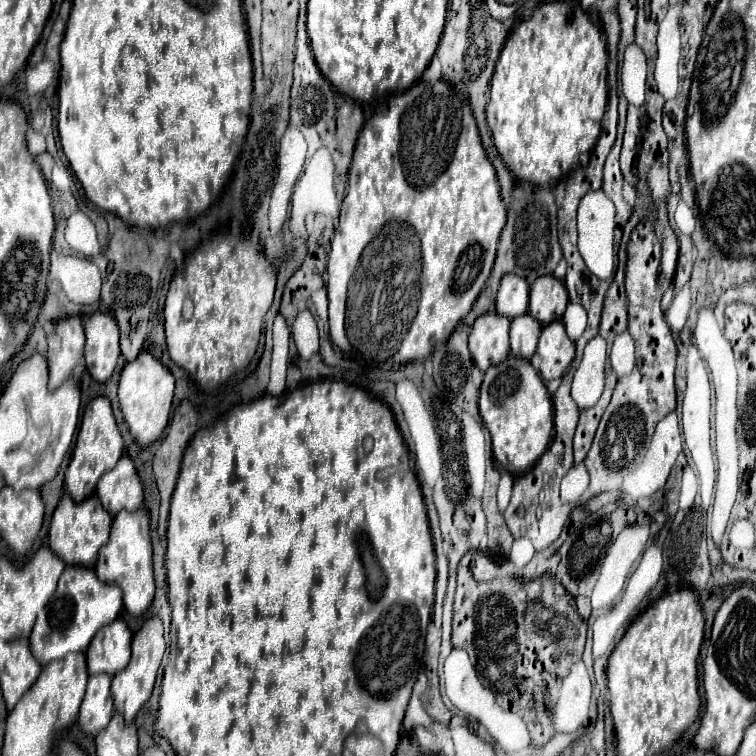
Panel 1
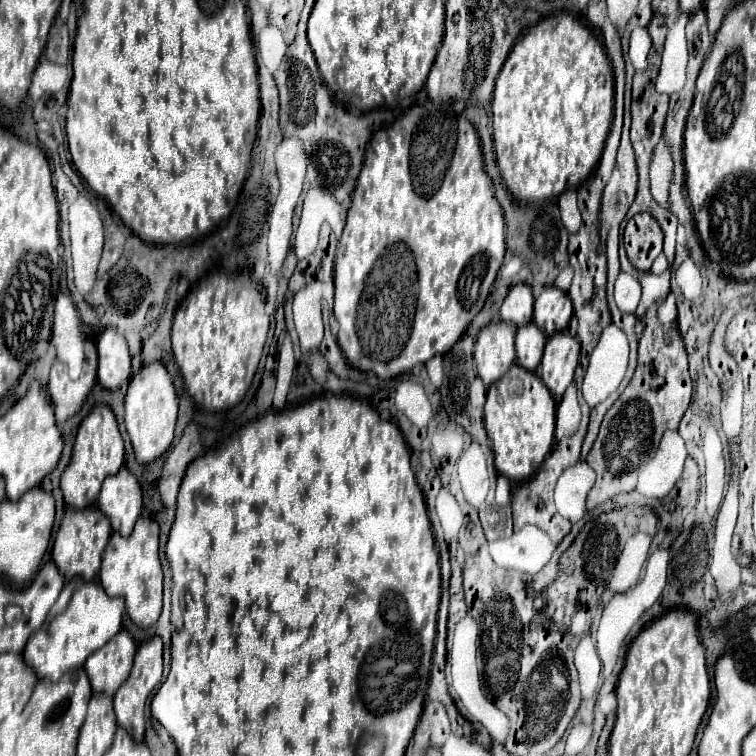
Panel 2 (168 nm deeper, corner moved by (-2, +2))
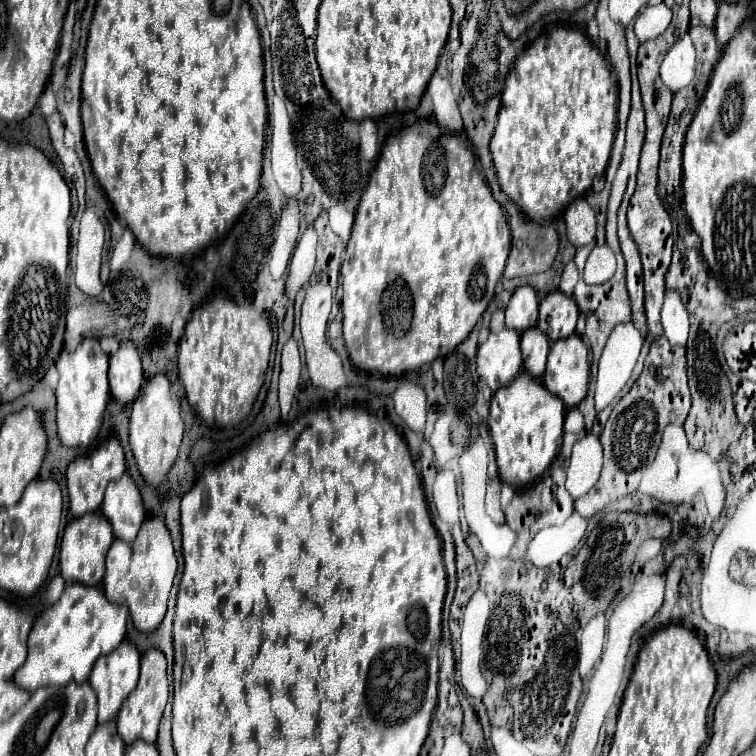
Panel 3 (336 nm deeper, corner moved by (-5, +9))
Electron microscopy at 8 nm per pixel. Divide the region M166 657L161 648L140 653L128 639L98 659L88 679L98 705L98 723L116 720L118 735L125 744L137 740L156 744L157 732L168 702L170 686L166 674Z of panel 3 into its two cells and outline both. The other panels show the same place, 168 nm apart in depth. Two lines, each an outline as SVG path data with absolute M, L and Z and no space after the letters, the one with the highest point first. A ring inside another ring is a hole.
M128 639L111 651L98 659L93 665L88 679L91 688L94 689L96 703L98 705L98 723L106 723L116 720L117 713L122 709L125 698L135 689L140 676L140 659L142 654L137 650L137 646Z
M153 648L141 654L137 686L129 693L128 698L125 698L124 704L121 705L122 709L116 717L118 735L121 735L125 744L131 744L137 740L156 744L157 732L170 693L164 651L161 651L161 648Z

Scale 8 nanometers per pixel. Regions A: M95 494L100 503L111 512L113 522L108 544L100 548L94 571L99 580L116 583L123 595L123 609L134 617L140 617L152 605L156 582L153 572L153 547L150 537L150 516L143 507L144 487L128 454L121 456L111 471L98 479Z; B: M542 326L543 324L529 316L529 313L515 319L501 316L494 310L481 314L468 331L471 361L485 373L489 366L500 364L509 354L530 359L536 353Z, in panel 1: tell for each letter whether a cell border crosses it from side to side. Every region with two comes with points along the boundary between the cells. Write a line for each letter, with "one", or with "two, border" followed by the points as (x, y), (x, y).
A: two, border (142, 507), (134, 511), (120, 509), (113, 515)
B: two, border (511, 319), (508, 328), (510, 353)

